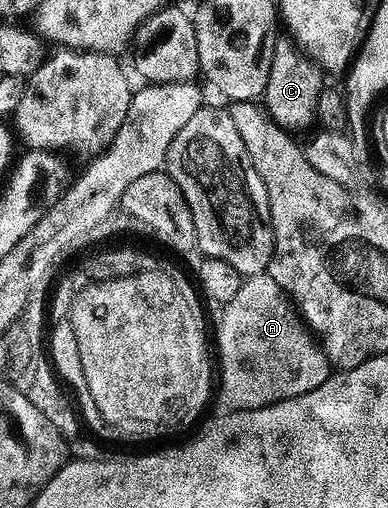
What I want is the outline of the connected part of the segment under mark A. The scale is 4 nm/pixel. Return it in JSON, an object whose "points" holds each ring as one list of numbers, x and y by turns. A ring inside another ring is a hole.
{"points":[[264,273,246,276,233,301,222,304,220,311,223,312,219,315,219,328,216,329,215,335,213,331,214,342,215,339,219,342,217,371,218,374,219,371,223,374,223,391,234,410,261,409,265,405,273,405,301,393,309,393,333,374,331,363,318,338,303,322,295,304,288,299,281,285,273,281,271,275]]}

